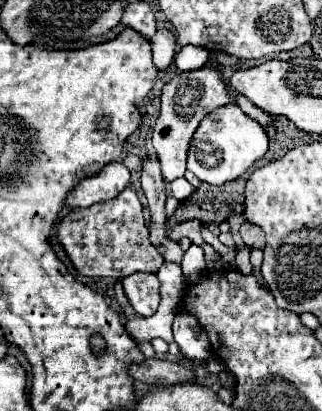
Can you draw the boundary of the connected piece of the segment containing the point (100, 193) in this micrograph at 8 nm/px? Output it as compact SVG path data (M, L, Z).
M111 163L101 173L91 179L85 179L75 191L71 191L67 205L71 207L89 207L97 201L113 199L131 183L131 173L123 163Z

